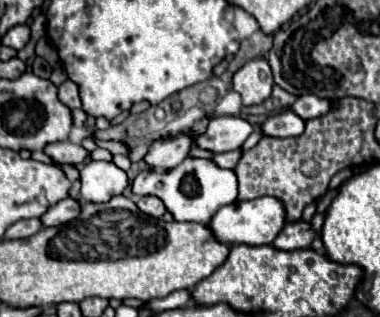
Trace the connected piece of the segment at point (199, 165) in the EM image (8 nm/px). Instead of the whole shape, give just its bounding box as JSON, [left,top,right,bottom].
[132,156,238,224]

